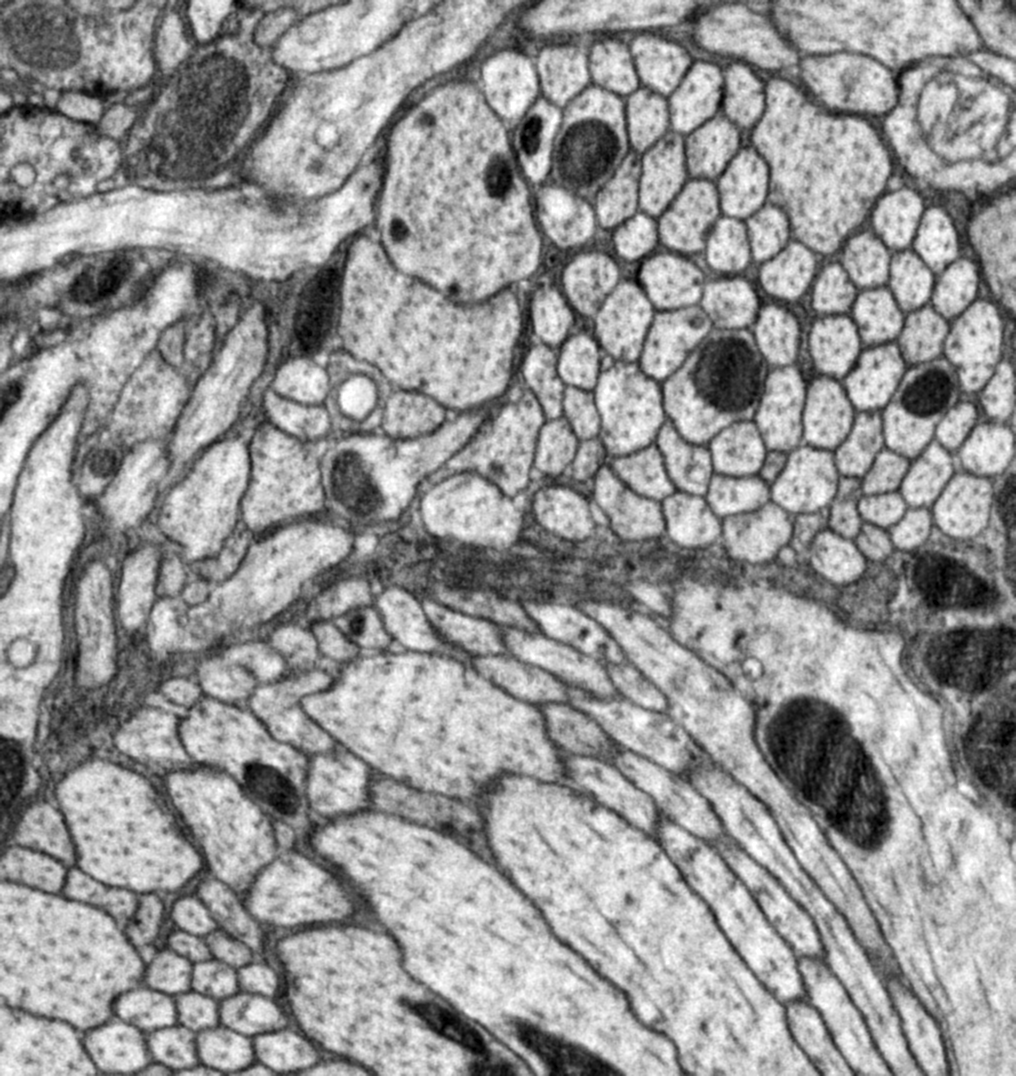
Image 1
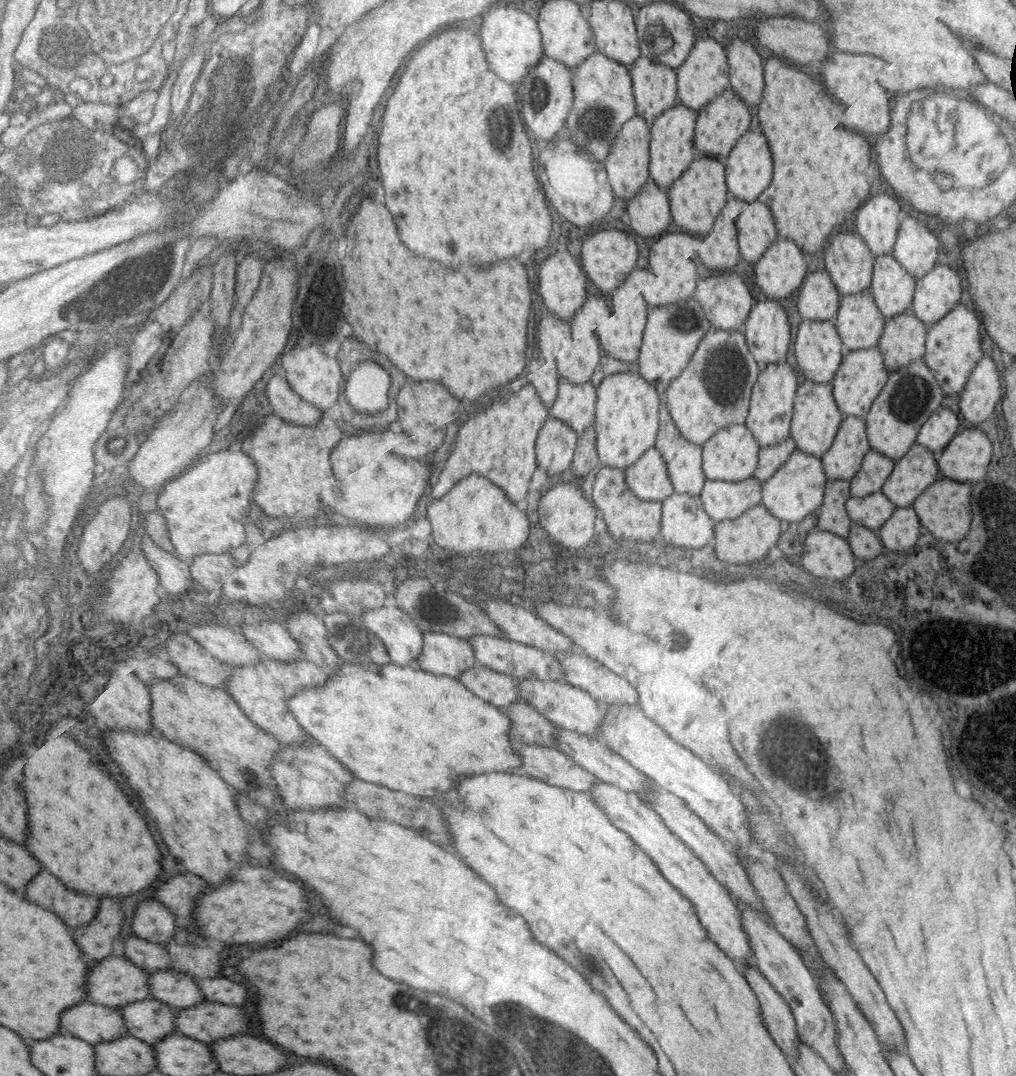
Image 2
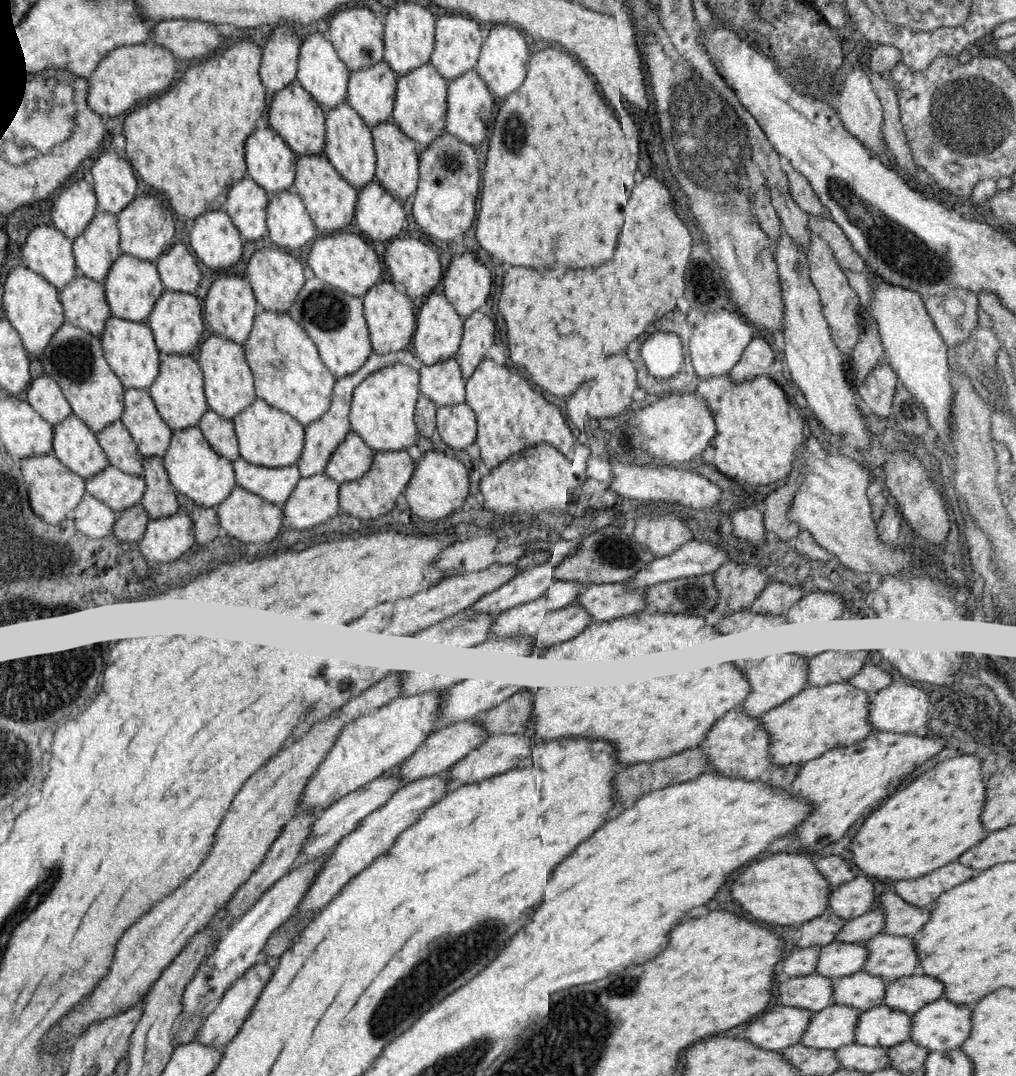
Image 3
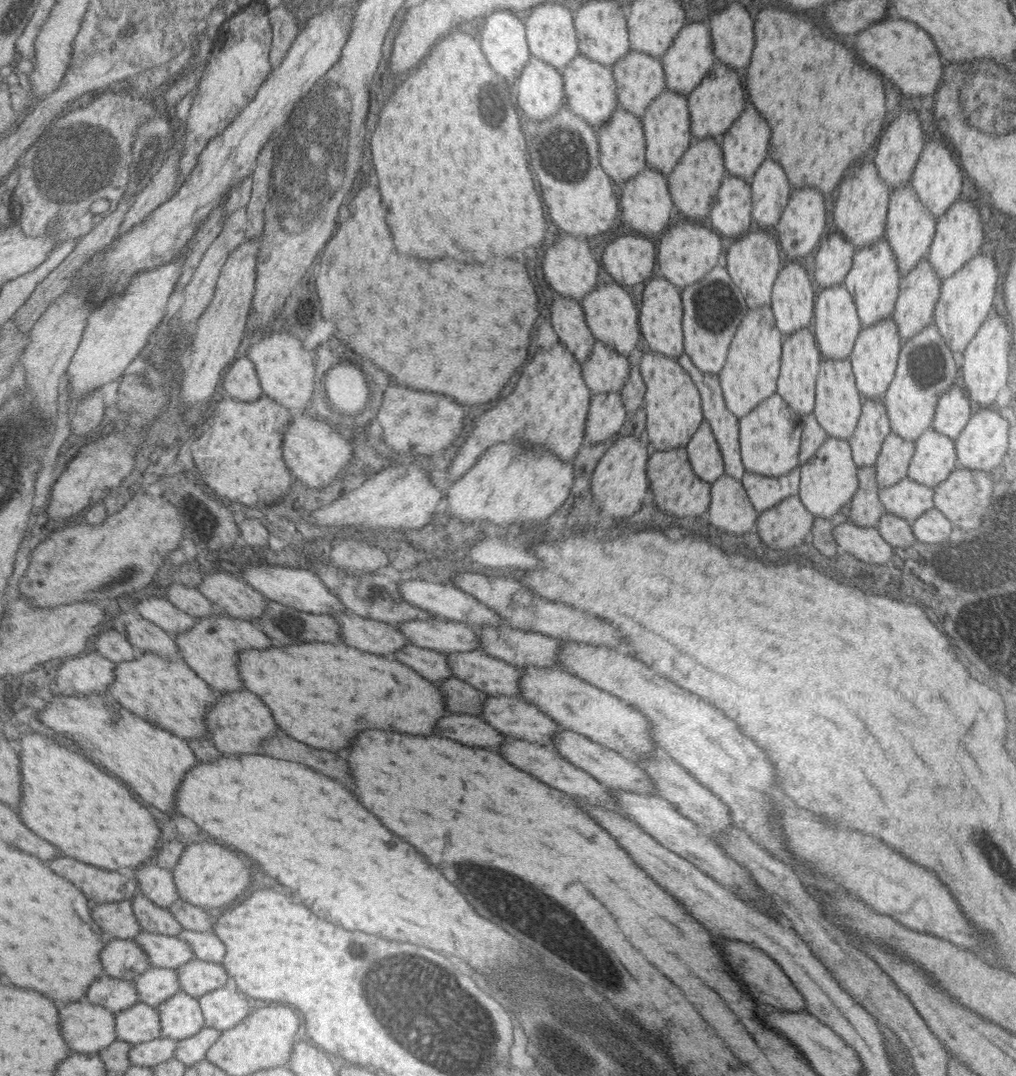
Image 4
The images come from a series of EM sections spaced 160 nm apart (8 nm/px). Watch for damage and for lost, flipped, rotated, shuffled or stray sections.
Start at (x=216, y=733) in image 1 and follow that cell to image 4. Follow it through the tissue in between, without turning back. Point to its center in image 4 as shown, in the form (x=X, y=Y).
(x=171, y=694)

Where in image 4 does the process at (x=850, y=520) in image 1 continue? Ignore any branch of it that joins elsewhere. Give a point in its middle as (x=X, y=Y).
(x=866, y=510)

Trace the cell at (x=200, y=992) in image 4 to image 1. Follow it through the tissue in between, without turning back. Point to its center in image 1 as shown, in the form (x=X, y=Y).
(x=249, y=1014)

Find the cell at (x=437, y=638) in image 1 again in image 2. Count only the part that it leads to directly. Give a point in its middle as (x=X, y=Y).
(x=401, y=637)

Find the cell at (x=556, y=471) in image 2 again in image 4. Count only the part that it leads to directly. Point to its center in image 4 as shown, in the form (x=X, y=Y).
(x=607, y=417)

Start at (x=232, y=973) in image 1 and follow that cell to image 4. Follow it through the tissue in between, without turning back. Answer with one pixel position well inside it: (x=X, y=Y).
(x=172, y=952)

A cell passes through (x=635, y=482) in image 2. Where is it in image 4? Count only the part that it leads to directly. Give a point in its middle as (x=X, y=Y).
(x=702, y=452)

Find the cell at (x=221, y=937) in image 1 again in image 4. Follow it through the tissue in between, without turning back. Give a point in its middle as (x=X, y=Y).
(x=190, y=918)

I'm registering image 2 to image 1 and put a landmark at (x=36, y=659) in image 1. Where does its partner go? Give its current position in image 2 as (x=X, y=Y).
(x=43, y=621)

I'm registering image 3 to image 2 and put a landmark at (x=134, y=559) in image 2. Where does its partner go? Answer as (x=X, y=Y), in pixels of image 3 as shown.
(x=892, y=559)

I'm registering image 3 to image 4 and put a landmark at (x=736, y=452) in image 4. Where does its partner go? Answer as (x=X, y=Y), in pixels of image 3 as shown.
(x=303, y=444)

